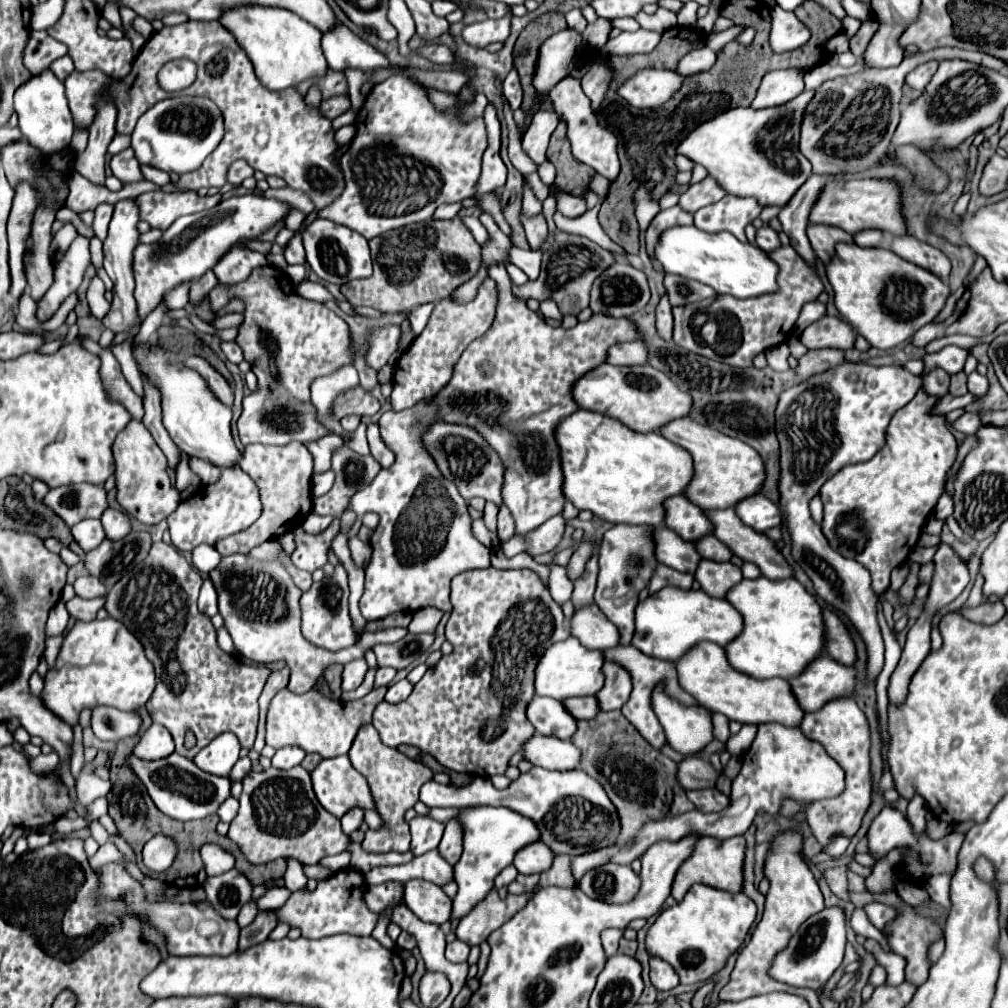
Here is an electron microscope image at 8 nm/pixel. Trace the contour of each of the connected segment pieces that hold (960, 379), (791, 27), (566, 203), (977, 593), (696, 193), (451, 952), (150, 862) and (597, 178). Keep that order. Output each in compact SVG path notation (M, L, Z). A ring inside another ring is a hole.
M964 371L952 375L952 381L950 381L950 389L948 389L948 393L950 393L950 395L966 395L966 379L968 379L968 377L966 377Z
M776 5L776 7L770 9L770 17L772 17L770 47L776 53L796 49L796 47L800 47L802 43L806 43L810 39L810 31L800 33L800 29L808 29L808 27L804 23L800 23L794 13L784 11Z
M556 188L553 193L553 197L557 201L557 209L559 212L568 217L568 219L574 219L574 217L580 217L584 211L586 211L586 203L582 197L574 197L574 195L568 195L568 193Z
M980 573L977 574L974 586L972 588L972 591L970 591L970 595L968 597L968 600L966 601L966 605L964 607L974 607L978 606L982 600L982 586L984 583L984 579Z
M704 177L700 183L694 183L688 191L680 193L678 205L680 205L684 211L694 213L694 211L698 211L700 207L706 207L706 205L712 205L712 203L720 201L724 195L726 195L726 191L720 189L718 183L716 183L712 177Z
M452 941L446 945L446 959L452 961L452 963L462 963L468 959L468 953L470 953L470 947L462 941Z
M158 833L144 845L144 865L148 869L168 869L174 863L176 853L176 841L172 837Z
M596 173L590 182L590 189L597 195L606 198L610 188L611 182L600 174Z

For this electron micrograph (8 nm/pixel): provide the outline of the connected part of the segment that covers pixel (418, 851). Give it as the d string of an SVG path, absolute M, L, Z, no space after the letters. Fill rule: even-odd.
M418 815L410 821L410 833L412 833L412 845L410 845L412 855L424 855L426 851L438 847L444 833L444 823L434 821L432 817Z

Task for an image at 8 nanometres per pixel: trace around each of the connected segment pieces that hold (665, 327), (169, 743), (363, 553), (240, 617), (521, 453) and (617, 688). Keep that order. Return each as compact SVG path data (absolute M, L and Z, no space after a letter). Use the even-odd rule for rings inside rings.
M666 295L656 307L656 331L664 341L672 341L672 305L668 303Z
M154 723L140 739L140 743L134 747L134 755L144 761L156 761L164 759L166 755L174 753L174 741L172 735L164 725Z
M357 536L348 540L348 547L351 552L351 558L354 559L354 563L362 569L366 569L368 561L370 561L370 555L372 555L372 549L368 543L364 543Z
M236 553L236 555L222 557L222 563L218 565L218 569L210 573L210 579L214 581L214 587L218 591L220 615L224 617L224 625L228 627L238 653L242 653L244 657L256 663L272 663L278 659L286 661L292 671L292 683L288 683L288 689L294 693L310 691L310 687L318 683L326 665L350 663L358 657L364 657L364 651L368 647L374 647L378 643L396 643L408 633L406 627L366 631L362 635L360 645L352 645L338 653L330 653L304 639L300 631L302 591L294 585L294 581L290 579L290 575L280 563L256 561L250 555Z
M492 263L486 267L488 277L496 281L498 307L492 327L480 339L472 341L454 367L454 375L446 387L436 397L440 407L440 417L450 423L462 423L478 429L484 439L496 449L506 467L504 473L504 505L508 505L518 537L526 537L530 531L540 527L552 515L562 513L562 469L560 469L560 449L554 439L556 425L578 411L572 399L572 385L590 369L606 361L606 351L610 345L640 339L636 327L628 319L614 319L610 315L592 315L588 321L578 321L576 327L550 327L540 315L526 307L524 299L512 293L512 281L502 263ZM526 435L540 435L540 439L520 439Z
M612 661L604 663L602 673L606 675L606 683L604 683L602 691L598 691L598 695L596 695L600 711L620 709L630 697L632 679L630 679L628 671L624 671L620 665L616 665Z

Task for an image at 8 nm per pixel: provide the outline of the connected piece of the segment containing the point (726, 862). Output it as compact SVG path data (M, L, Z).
M704 837L698 841L698 847L694 847L694 855L690 855L690 859L686 859L686 863L682 863L682 867L678 869L678 875L674 877L672 883L672 897L676 901L682 901L682 897L686 895L686 891L694 885L694 883L702 883L708 887L716 887L722 891L730 891L730 893L740 893L742 891L742 863L744 863L744 837L734 837L734 839L714 839L714 837Z

